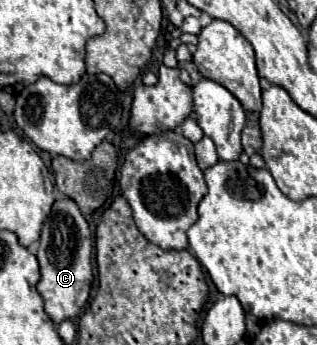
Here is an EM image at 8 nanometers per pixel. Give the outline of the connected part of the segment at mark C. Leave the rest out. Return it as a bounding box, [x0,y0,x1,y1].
[37,196,93,324]

